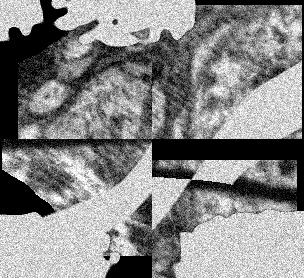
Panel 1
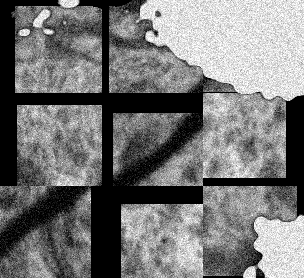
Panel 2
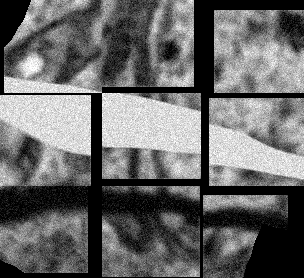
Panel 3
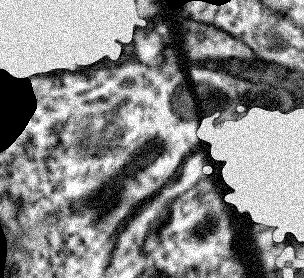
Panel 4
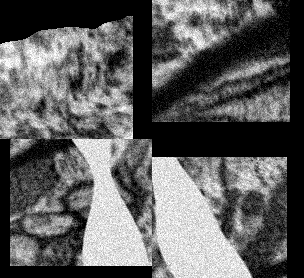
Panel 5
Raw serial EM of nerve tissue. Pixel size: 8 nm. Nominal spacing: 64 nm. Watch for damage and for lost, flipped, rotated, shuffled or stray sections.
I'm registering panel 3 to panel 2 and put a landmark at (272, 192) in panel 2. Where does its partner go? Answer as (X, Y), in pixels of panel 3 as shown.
(295, 36)

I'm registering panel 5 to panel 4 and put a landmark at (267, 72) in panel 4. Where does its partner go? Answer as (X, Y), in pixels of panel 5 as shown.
(222, 103)

